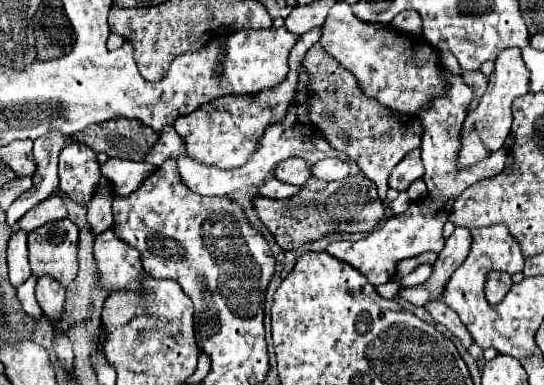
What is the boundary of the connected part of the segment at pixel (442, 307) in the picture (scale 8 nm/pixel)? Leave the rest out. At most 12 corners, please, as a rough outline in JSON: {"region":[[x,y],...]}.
{"region":[[430,301],[426,309],[436,323],[452,331],[468,349],[468,329],[460,317],[444,303]]}

